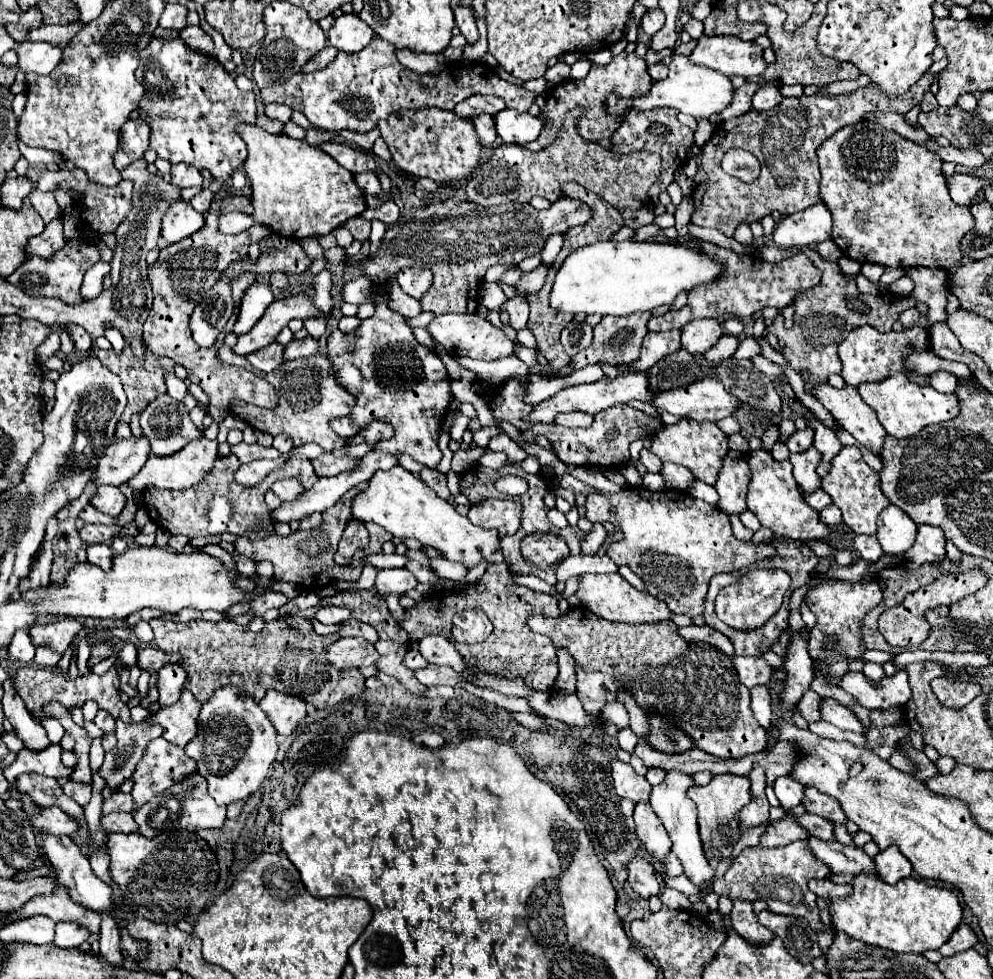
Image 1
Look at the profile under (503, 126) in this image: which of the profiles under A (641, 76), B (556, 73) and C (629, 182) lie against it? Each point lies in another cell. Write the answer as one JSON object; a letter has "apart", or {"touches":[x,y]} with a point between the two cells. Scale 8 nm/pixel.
{"A":{"touches":[538,136]},"B":"apart","C":{"touches":[513,144]}}

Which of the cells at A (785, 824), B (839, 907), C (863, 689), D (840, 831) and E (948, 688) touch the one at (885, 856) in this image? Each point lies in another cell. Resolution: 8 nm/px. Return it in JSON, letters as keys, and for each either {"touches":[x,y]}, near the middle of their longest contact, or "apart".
{"A":"apart","B":{"touches":[892,883]},"C":"apart","D":"apart","E":"apart"}

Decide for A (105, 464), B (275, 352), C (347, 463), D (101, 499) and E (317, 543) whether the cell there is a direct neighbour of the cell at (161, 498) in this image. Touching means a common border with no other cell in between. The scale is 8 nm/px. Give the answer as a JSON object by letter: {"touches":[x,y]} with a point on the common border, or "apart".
{"A":"apart","B":"apart","C":{"touches":[314,469]},"D":"apart","E":{"touches":[255,539]}}

